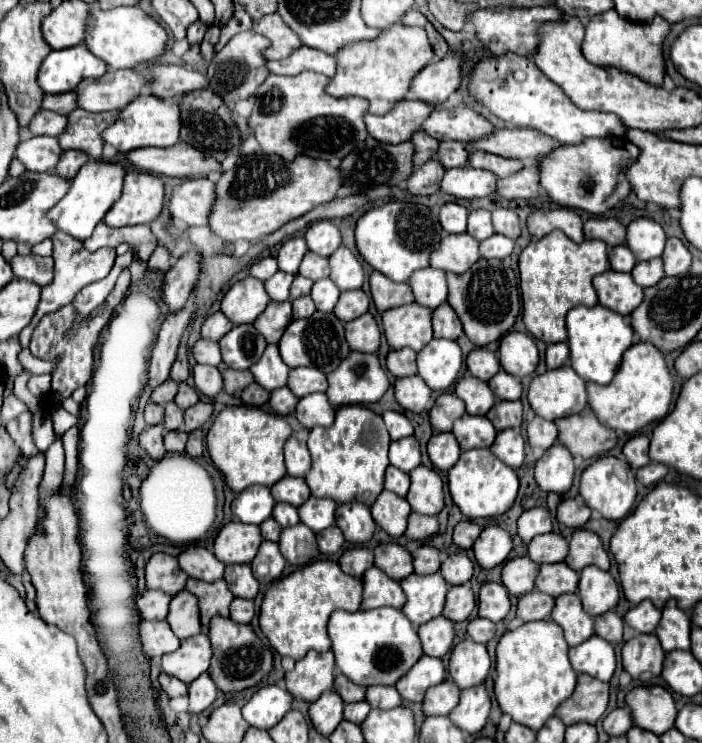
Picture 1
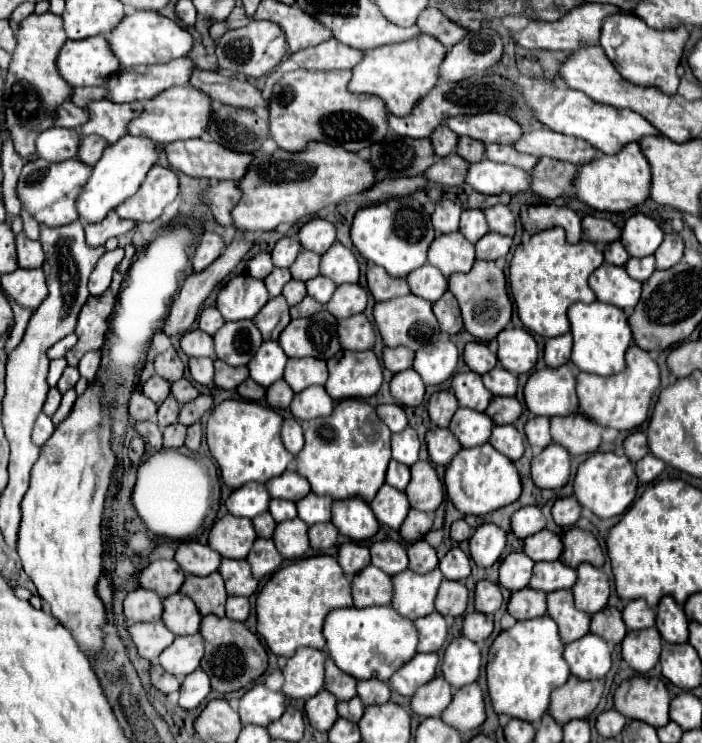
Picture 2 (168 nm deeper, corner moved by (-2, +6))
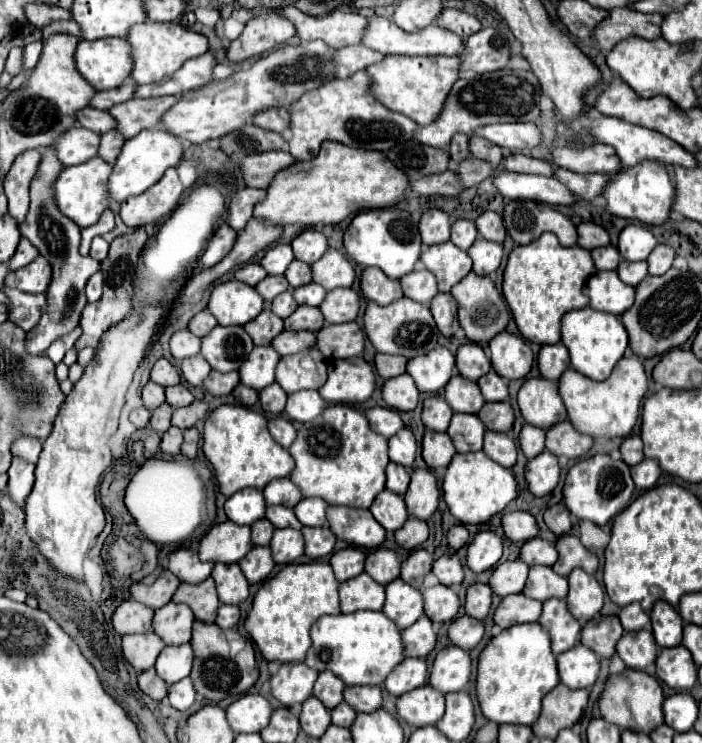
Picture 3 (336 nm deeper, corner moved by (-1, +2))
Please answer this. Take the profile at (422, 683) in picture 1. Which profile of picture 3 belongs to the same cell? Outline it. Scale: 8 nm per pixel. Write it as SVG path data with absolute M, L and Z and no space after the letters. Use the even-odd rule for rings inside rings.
M403 658L399 666L387 676L385 690L393 696L419 688L427 682L427 664L421 658Z

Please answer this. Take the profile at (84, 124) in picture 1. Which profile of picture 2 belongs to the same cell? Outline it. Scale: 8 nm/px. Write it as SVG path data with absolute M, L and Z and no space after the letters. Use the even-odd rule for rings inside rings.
M96 100L88 104L88 122L78 128L82 136L98 134L108 144L118 142L126 134L126 124L142 114L142 102L114 104L108 100Z

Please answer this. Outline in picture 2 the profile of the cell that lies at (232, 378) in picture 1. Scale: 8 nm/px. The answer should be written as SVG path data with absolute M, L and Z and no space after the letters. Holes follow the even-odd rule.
M216 360L214 368L216 368L214 384L218 388L224 388L224 390L234 390L248 378L248 368L246 366L236 366L234 368L234 366L228 366L226 362Z

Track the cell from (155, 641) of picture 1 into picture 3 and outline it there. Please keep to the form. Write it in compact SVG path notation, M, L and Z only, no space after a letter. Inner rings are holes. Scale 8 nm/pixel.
M155 632L129 634L129 636L123 636L123 640L121 640L123 656L137 672L153 668L163 646L165 646L163 640Z

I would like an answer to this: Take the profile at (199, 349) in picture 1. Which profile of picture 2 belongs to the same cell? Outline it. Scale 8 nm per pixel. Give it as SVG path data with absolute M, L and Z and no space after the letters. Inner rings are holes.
M190 330L182 336L180 346L186 356L210 356L214 358L214 338L204 334L202 330Z

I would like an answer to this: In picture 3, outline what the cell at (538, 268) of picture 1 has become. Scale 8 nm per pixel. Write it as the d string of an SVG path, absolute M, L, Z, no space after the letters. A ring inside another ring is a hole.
M551 232L527 246L515 246L503 272L503 296L521 336L537 344L557 344L561 340L561 316L589 304L583 286L593 272L593 258L587 250L581 246L565 248Z

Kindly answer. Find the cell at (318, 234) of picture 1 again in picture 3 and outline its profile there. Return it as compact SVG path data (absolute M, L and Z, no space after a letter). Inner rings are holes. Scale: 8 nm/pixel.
M303 230L291 244L293 248L293 254L297 260L301 262L307 262L307 264L313 264L317 262L325 252L327 252L327 238L319 232L319 230Z

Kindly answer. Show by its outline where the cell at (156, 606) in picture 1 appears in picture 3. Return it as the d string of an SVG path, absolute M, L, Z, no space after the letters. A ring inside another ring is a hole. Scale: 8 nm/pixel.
M125 600L113 614L113 628L115 632L123 634L141 634L151 630L153 610L141 602Z

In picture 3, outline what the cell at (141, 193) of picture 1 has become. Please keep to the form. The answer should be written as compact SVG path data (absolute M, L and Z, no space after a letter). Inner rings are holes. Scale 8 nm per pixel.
M169 168L157 184L153 184L141 196L131 196L121 204L121 220L131 228L157 222L175 210L181 194L183 184L179 182L177 170Z

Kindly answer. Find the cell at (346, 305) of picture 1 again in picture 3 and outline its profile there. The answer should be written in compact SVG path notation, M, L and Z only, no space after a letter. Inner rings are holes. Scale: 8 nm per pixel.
M335 288L327 292L325 302L319 306L323 318L331 324L353 322L359 312L359 294L351 288Z

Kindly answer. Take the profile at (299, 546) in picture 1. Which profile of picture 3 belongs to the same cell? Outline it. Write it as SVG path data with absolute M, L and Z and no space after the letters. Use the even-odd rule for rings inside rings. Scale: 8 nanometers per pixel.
M293 528L275 530L269 548L277 564L291 564L299 556L303 556L303 534L301 530L293 530Z

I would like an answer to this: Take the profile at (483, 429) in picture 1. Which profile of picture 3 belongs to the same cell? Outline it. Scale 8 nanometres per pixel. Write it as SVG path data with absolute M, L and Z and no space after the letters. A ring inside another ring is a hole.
M453 414L447 434L457 452L479 452L483 448L485 426L475 414Z

